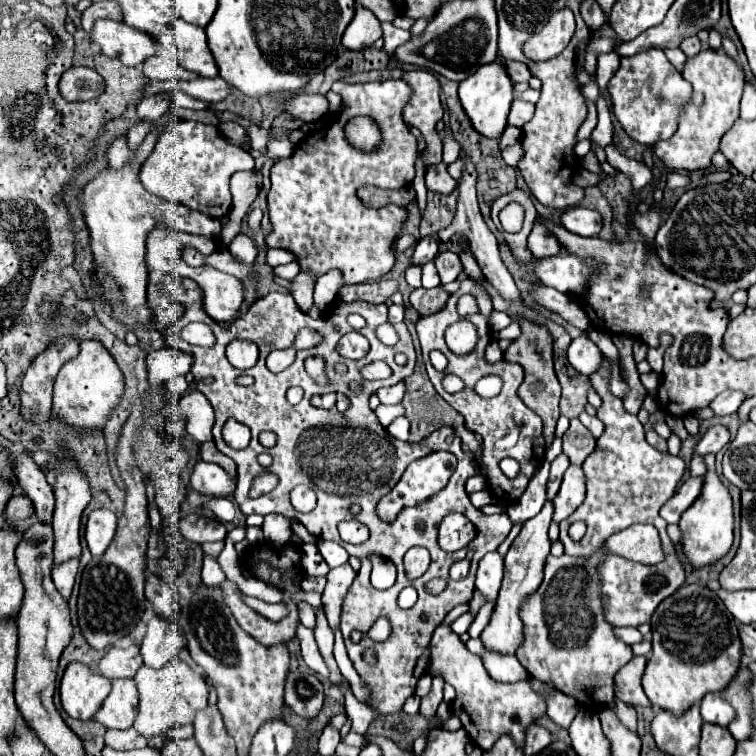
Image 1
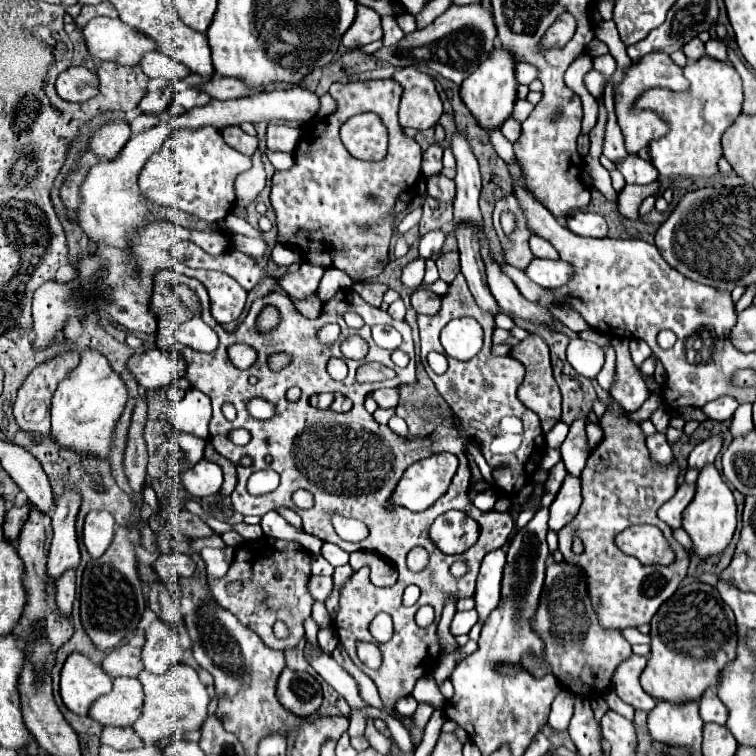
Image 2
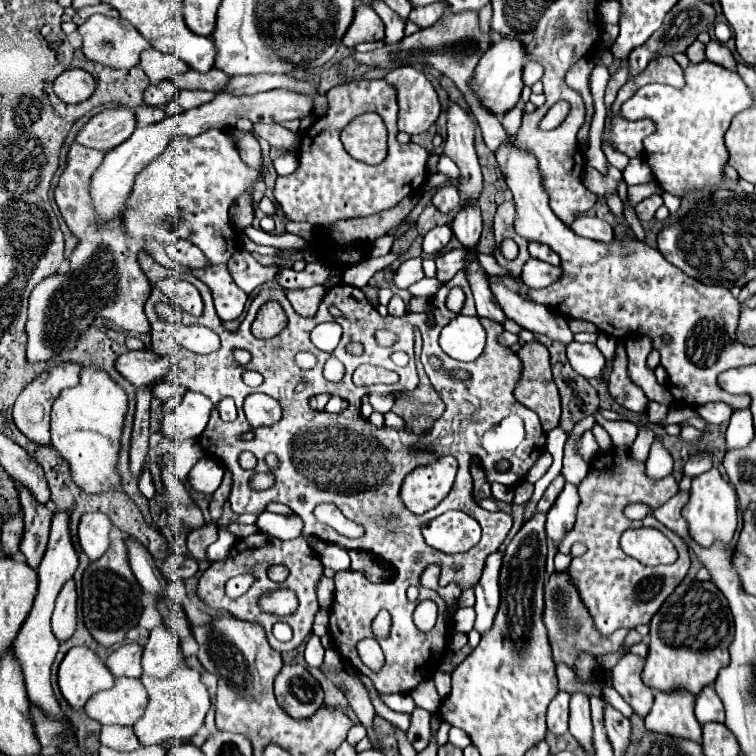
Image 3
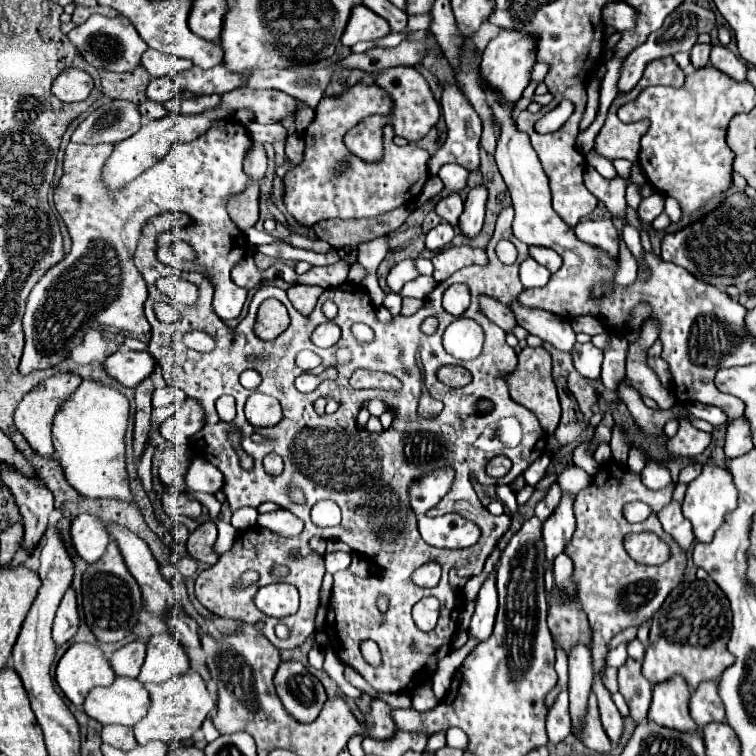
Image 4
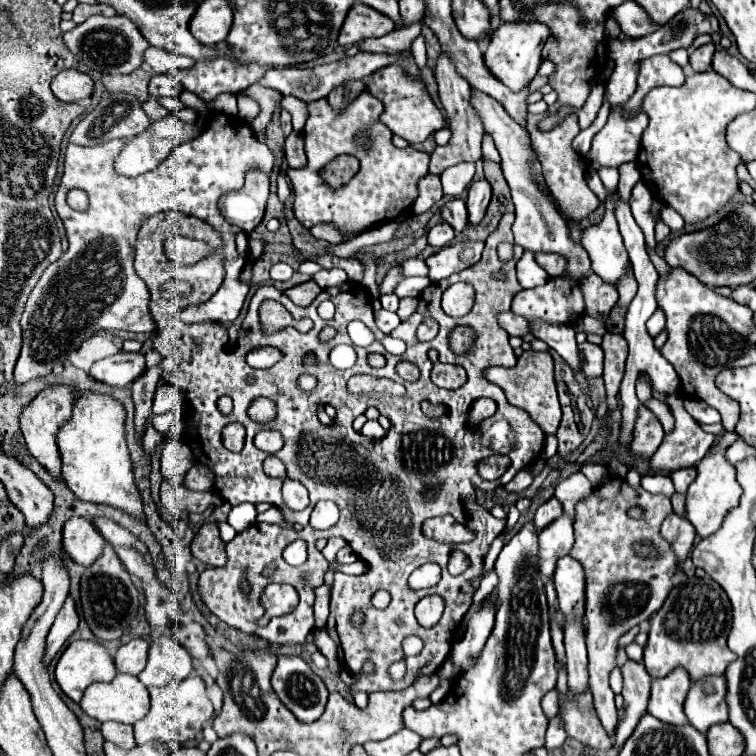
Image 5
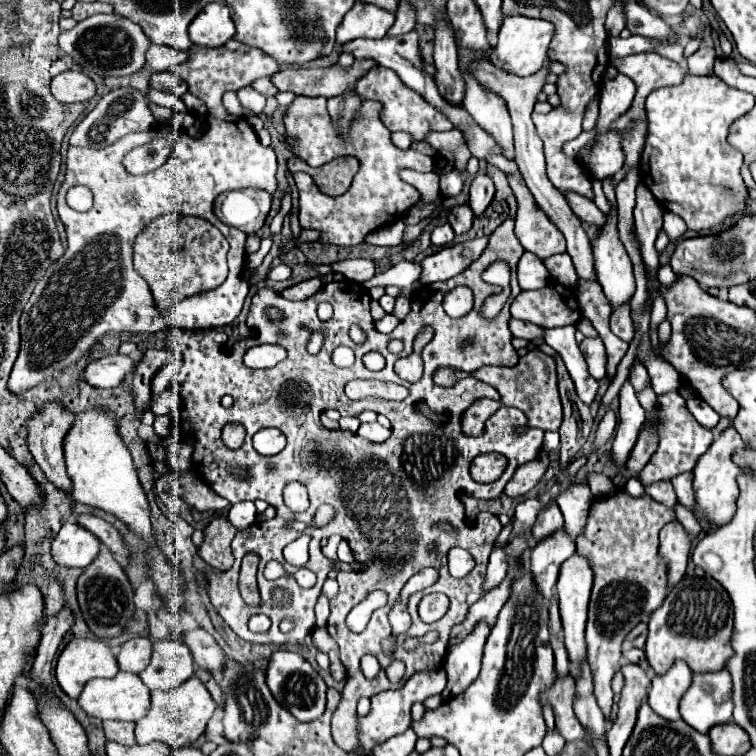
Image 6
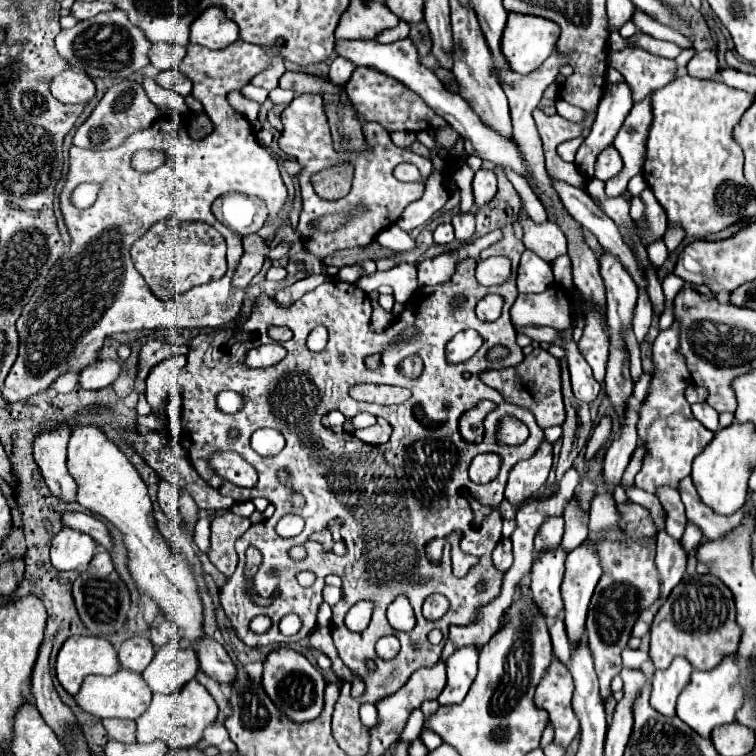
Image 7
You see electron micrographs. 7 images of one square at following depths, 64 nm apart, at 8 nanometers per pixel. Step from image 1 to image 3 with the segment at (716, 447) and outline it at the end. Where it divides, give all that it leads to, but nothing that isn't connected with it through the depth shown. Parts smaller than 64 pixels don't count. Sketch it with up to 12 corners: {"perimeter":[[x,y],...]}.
{"perimeter":[[698,454],[684,466],[684,476],[694,478],[712,468],[706,454]]}

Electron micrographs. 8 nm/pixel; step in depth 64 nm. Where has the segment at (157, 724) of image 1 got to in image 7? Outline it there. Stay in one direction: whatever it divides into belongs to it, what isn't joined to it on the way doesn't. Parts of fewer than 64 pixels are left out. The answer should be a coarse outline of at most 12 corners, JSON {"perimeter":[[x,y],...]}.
{"perimeter":[[192,680],[154,694],[136,720],[138,742],[196,746],[218,706]]}

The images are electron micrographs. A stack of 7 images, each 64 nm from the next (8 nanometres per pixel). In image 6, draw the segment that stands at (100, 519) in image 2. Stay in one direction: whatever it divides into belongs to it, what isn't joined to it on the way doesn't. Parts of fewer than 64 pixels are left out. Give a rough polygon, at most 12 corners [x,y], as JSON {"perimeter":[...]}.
{"perimeter":[[68,518],[52,540],[64,568],[86,568],[100,540]]}

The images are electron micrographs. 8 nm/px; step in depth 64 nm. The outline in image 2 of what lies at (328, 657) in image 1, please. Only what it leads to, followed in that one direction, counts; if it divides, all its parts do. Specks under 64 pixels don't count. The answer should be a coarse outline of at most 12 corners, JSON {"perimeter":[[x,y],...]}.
{"perimeter":[[332,626],[318,632],[318,644],[324,653],[332,654],[338,638]]}

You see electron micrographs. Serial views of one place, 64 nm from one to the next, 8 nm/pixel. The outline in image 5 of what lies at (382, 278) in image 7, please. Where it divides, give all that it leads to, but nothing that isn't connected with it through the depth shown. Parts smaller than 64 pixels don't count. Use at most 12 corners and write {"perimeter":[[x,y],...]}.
{"perimeter":[[410,258],[400,264],[402,276],[426,276],[426,262]]}

